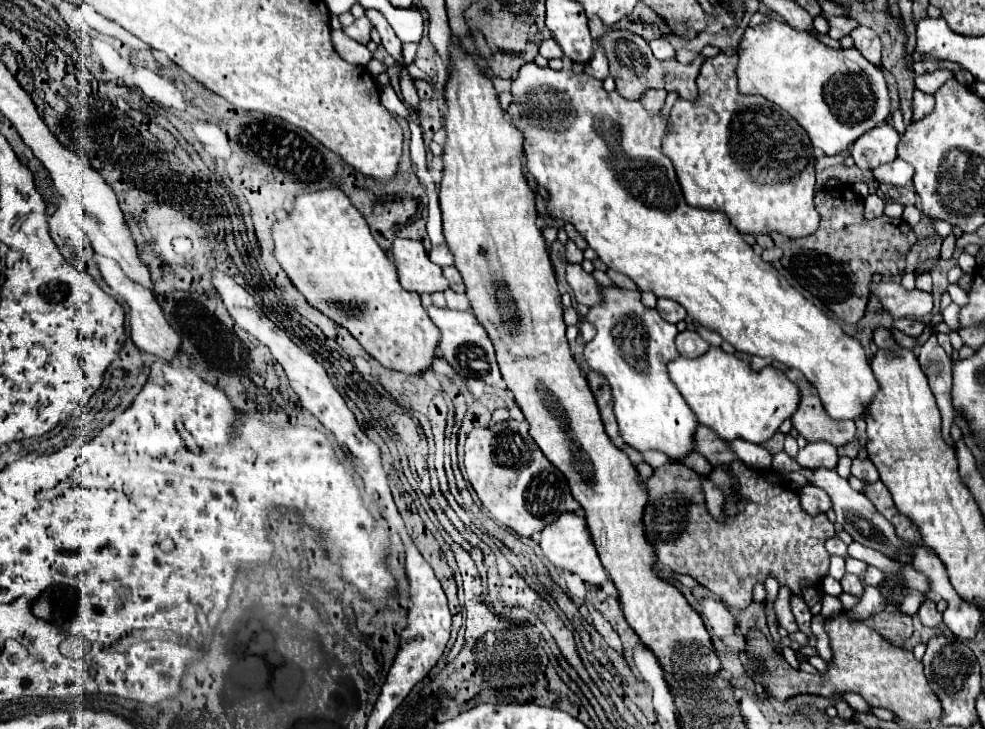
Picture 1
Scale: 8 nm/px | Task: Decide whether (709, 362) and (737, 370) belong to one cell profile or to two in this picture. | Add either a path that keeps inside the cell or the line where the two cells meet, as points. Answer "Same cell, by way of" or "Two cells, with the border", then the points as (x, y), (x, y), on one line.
Same cell, by way of (723, 373)

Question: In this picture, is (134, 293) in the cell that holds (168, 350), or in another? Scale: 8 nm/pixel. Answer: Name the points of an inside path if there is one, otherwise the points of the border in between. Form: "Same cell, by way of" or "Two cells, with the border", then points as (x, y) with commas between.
Same cell, by way of (157, 321)

